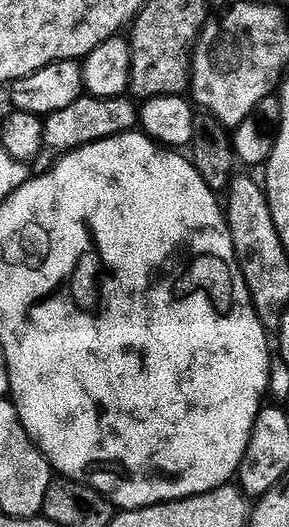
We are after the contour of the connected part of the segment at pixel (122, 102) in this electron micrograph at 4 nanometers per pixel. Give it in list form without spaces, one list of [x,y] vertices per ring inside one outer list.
[[[81,95],[70,107],[62,107],[62,111],[49,113],[44,121],[44,152],[45,158],[59,159],[66,153],[86,147],[90,143],[98,143],[102,139],[117,137],[123,133],[133,132],[138,121],[138,109],[128,102],[127,96],[94,97]]]

